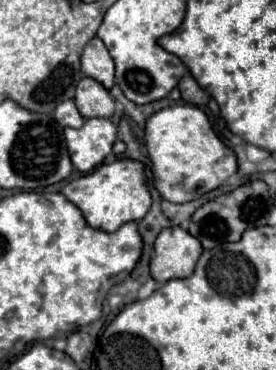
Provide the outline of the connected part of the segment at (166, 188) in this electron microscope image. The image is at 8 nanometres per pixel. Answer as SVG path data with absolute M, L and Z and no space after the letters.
M192 104L170 106L152 114L146 122L146 146L160 196L176 204L184 204L208 194L238 170L236 154L212 132L204 110Z

